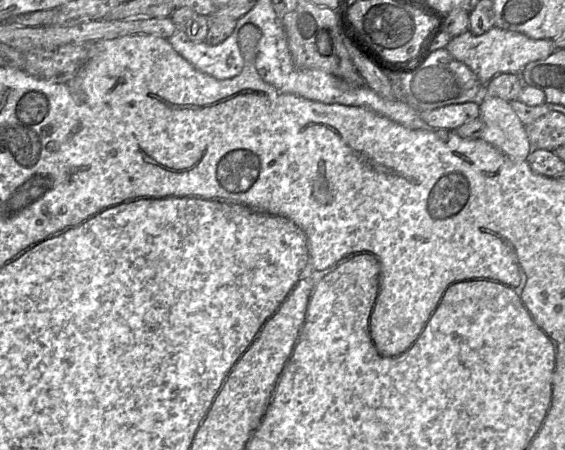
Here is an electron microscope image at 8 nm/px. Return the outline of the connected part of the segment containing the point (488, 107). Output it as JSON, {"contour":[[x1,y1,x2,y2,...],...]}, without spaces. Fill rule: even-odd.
{"contour":[[484,86,484,93,480,96,479,101,480,101,479,117,484,122,484,129,482,131,480,138,488,142,492,146,496,147,506,156,508,156,509,158,515,161,526,160,528,155,532,151,532,147,526,133,526,128,525,128,526,126,524,126,524,124,520,121,519,117,516,115,510,103,501,98,488,95,486,92,485,86]]}

